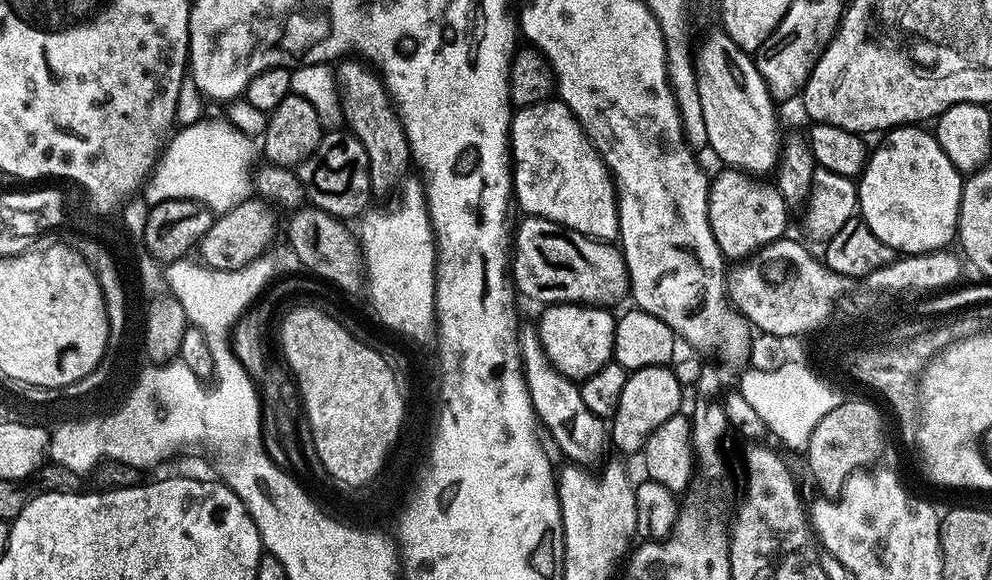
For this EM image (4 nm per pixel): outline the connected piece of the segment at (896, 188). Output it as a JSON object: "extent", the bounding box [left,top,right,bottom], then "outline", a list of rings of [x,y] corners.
{"extent":[858,126,965,254],"outline":[[[901,126],[891,129],[888,136],[877,148],[871,149],[868,165],[858,177],[858,212],[886,242],[886,246],[895,248],[900,254],[919,254],[947,249],[957,239],[959,222],[960,195],[963,193],[965,177],[946,158],[942,146],[935,135],[924,126]]]}

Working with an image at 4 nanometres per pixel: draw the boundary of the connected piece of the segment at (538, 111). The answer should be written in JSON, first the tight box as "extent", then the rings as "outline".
{"extent":[510,101,619,242],"outline":[[[563,101],[521,107],[512,117],[510,152],[514,198],[525,215],[554,221],[595,240],[610,242],[619,237],[619,203],[611,173]]]}

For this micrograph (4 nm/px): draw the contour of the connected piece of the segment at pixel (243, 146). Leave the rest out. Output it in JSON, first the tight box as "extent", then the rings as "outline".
{"extent":[142,118,262,214],"outline":[[[219,118],[194,122],[170,140],[171,138],[142,188],[142,197],[150,206],[170,200],[196,200],[203,207],[211,209],[214,214],[221,214],[251,197],[254,178],[250,168],[252,162],[259,161],[262,154],[262,146],[257,139],[246,136],[226,119]]]}

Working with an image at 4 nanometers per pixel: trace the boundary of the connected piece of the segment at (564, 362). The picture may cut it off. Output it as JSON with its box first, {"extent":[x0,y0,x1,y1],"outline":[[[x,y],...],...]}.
{"extent":[538,304,616,382],"outline":[[[549,304],[543,309],[540,316],[538,335],[540,344],[544,347],[546,358],[552,367],[573,382],[583,382],[589,376],[598,374],[600,370],[613,359],[614,334],[616,333],[615,315],[611,316],[609,309],[604,306],[589,306],[586,304]]]}

